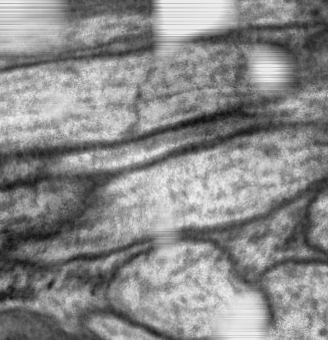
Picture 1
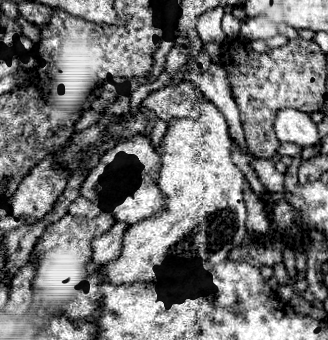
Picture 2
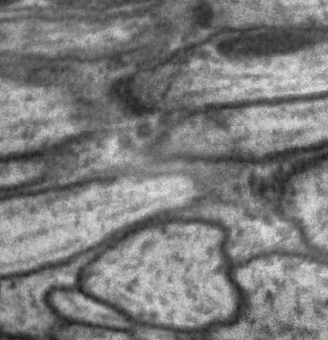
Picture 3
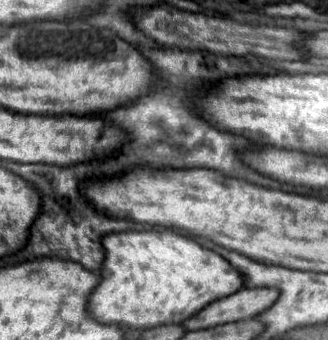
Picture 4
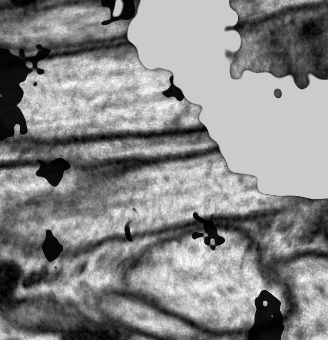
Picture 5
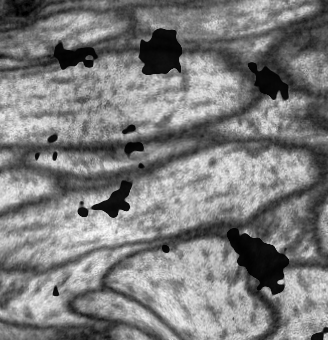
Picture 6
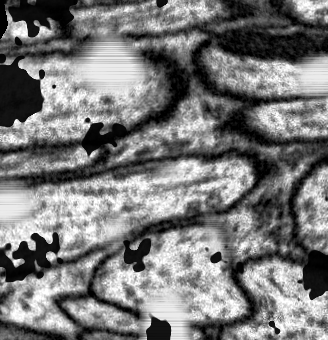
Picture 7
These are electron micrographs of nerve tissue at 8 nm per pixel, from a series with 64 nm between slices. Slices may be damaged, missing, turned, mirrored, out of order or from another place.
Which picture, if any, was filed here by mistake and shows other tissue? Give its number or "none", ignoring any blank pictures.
2

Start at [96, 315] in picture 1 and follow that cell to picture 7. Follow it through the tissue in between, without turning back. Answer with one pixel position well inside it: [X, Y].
[88, 312]

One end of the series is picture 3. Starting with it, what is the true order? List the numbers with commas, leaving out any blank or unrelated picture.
3, 4, 7, 6, 5, 1

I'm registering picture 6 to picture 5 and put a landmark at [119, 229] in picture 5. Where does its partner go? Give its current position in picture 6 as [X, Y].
[107, 241]

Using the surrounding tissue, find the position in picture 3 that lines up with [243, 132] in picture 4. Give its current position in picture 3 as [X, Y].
[88, 137]

